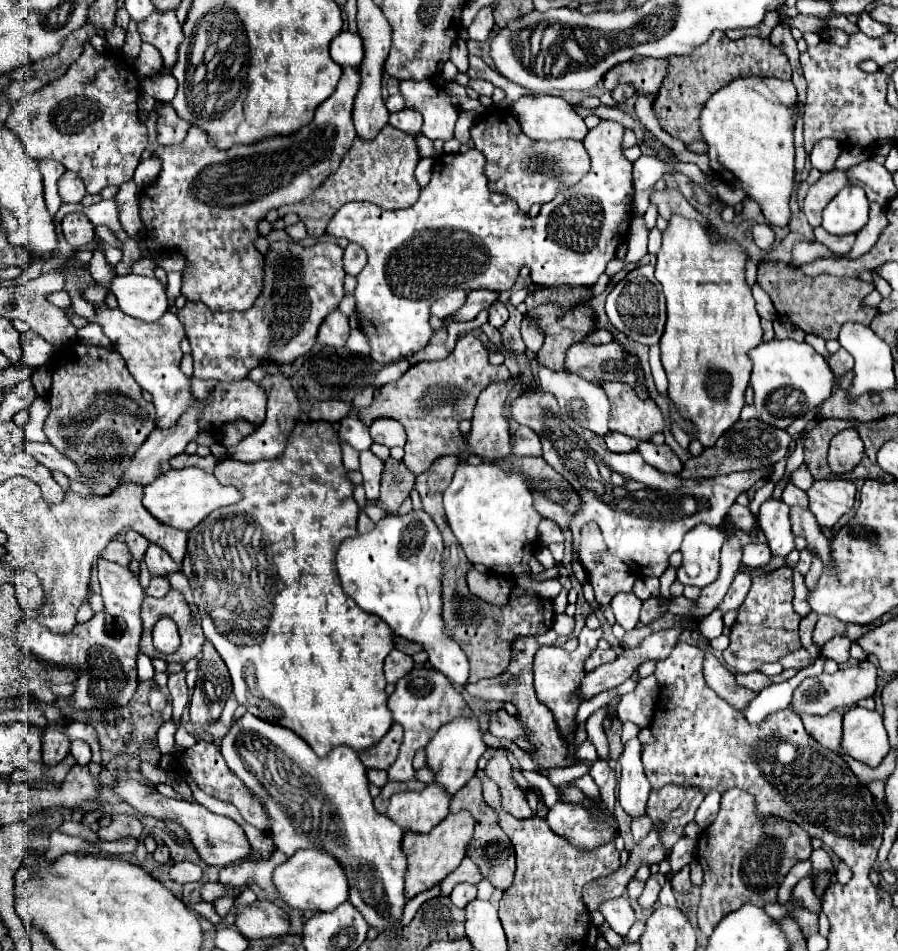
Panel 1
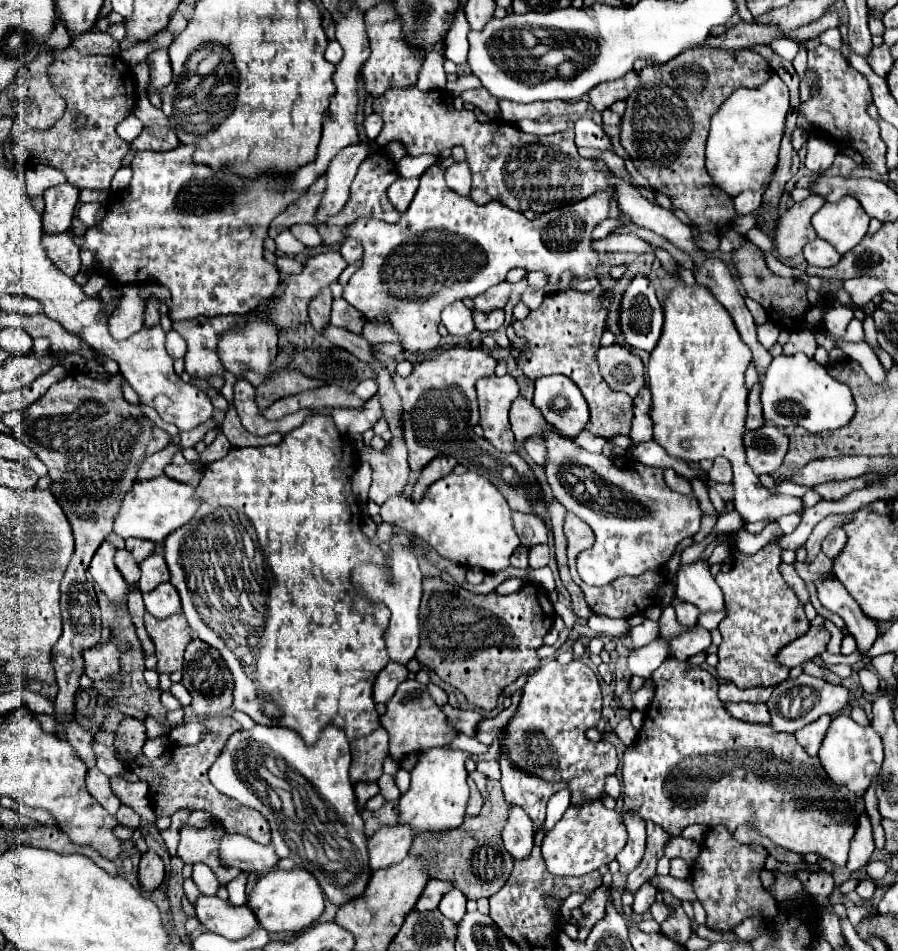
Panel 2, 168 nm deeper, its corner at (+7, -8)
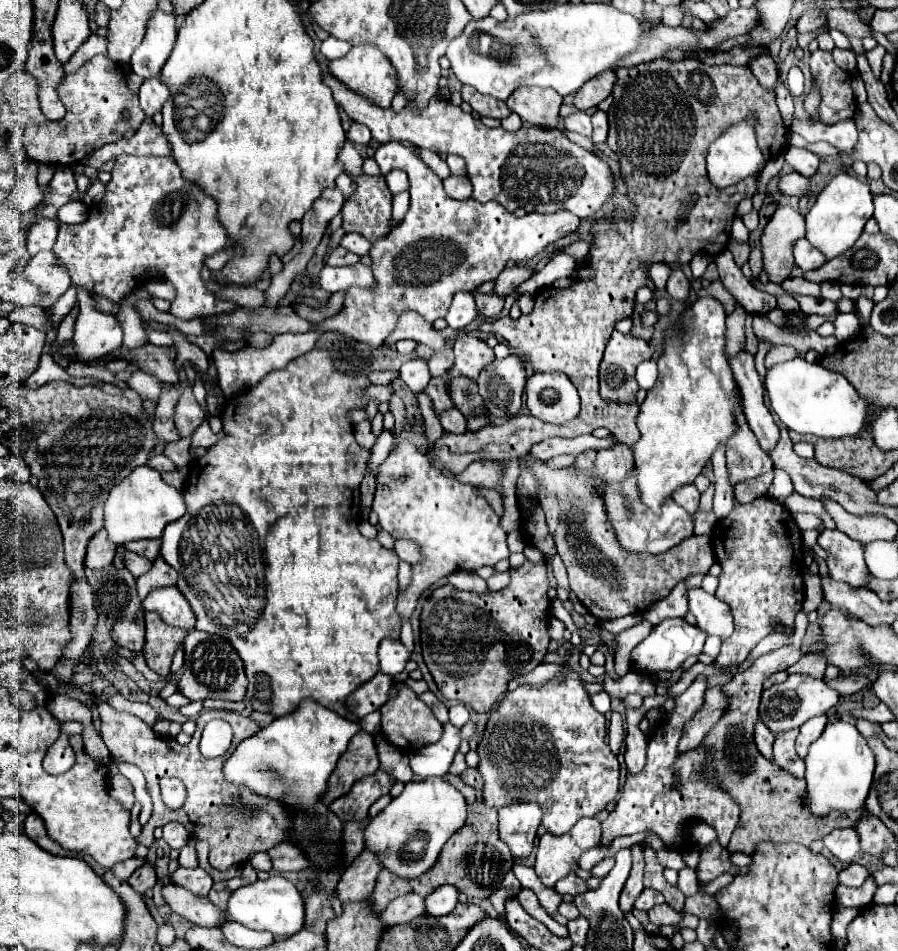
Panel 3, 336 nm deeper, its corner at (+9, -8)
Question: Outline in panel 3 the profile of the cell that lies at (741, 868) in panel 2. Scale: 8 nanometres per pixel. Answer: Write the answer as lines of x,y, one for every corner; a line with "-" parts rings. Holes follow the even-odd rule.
718,842
706,844
700,848
700,862
698,862
698,880
704,882
712,882
714,878
718,878
724,872
732,872
734,876
738,876
738,866
734,866
730,862
730,854
726,848
720,848

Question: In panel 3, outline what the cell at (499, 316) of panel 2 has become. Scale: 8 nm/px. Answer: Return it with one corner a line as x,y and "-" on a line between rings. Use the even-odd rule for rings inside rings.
476,294
476,306
478,306
478,314
484,318
496,318
500,314
500,310
504,308
504,298
496,296
496,294

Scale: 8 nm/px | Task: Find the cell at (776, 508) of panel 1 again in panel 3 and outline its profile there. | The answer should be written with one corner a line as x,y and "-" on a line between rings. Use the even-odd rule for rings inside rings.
700,296
696,302
682,314
682,330
670,330
670,338
664,338
664,352
658,358
658,382
648,390
644,404
640,404
640,414
636,418
640,438
632,446
634,452
634,470
638,480
638,496
652,512
660,514
664,500
684,484
692,484
694,478
708,464
712,452
718,444
726,444
736,430
734,420
734,388
732,368
724,354
724,330
726,330
726,312
722,304
712,296

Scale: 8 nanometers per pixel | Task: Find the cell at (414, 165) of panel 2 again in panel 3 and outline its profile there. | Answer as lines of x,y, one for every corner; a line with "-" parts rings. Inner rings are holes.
392,170
384,178
386,178
386,184
388,184
388,188
390,188
392,194
408,190
408,176
402,170

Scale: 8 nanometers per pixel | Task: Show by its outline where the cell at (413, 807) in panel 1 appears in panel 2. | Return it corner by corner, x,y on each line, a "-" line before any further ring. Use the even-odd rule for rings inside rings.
392,824
378,828
368,840
372,870
388,868
402,862
408,856
412,842
414,828
410,828
410,824

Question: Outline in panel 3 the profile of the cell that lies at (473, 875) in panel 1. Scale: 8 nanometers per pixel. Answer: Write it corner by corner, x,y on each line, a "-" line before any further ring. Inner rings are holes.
414,892
406,894
406,896
398,896
396,900
392,900
392,904
388,904
388,908
382,912
386,916
386,926
392,924
404,924
416,916
424,914
424,898
416,896

